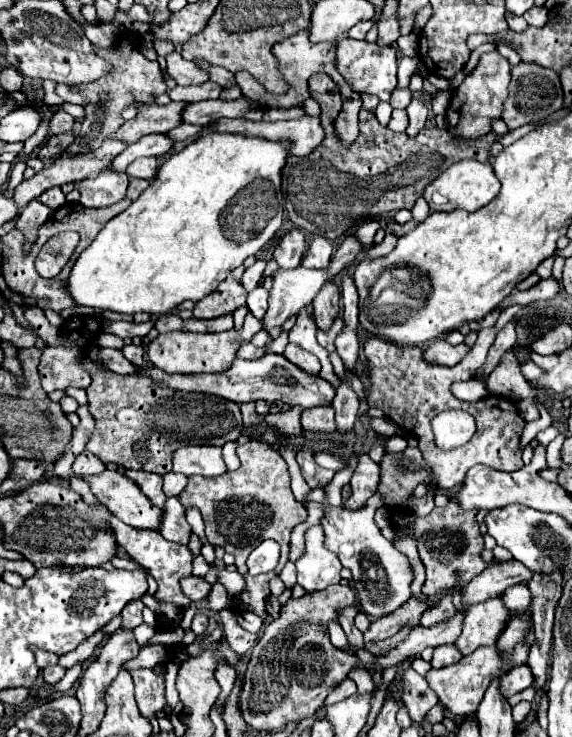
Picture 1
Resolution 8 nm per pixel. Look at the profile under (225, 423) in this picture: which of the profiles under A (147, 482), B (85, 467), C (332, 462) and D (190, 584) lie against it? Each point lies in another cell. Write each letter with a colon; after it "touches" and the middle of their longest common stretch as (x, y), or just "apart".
A: touches (145, 471)
B: touches (96, 457)
C: apart
D: apart

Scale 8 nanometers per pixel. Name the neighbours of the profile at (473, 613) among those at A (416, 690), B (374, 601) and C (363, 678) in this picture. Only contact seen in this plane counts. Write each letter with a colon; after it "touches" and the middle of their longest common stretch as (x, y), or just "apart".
A: apart
B: apart
C: apart

